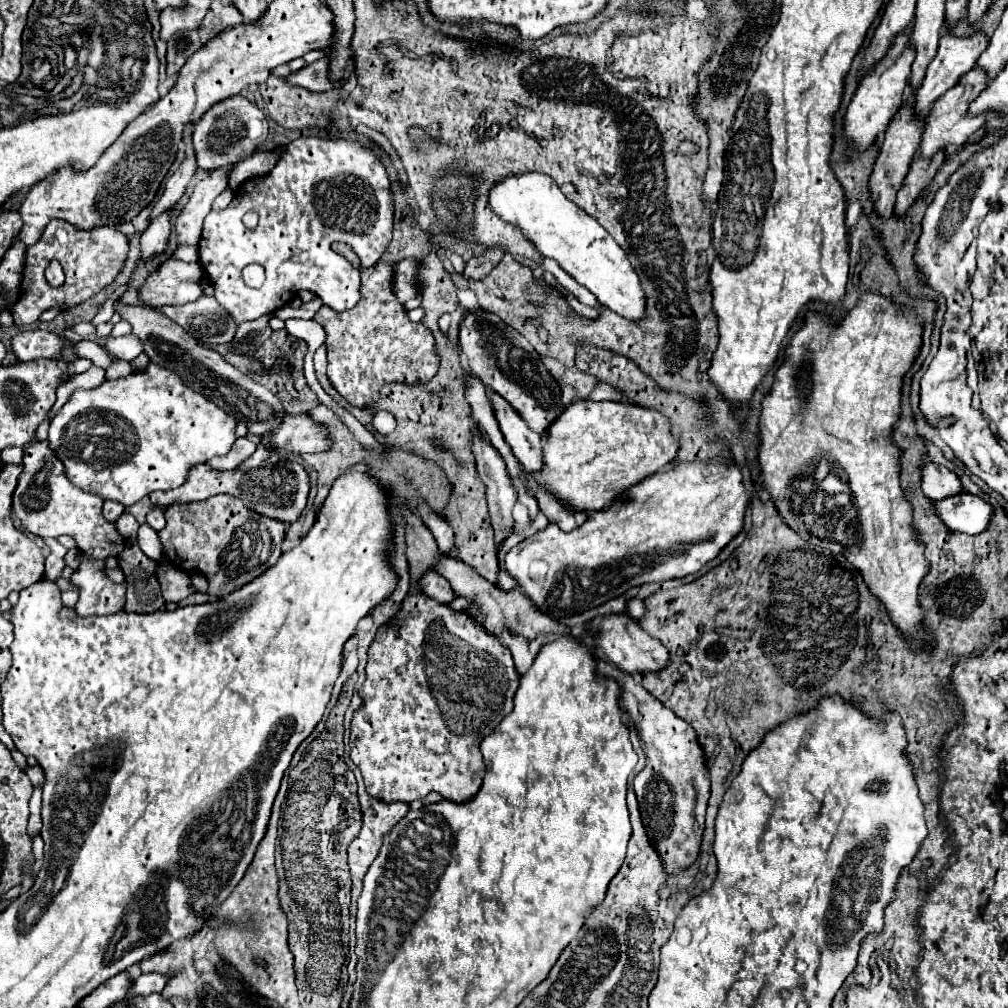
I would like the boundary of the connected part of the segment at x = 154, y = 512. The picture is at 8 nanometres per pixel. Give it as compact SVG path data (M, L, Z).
M152 508L152 510L148 512L148 524L150 524L156 532L160 532L160 530L166 526L164 510L160 510L160 508Z

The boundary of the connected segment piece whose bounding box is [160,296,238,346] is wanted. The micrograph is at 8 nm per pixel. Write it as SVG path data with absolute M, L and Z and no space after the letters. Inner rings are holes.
M200 296L196 302L184 306L166 306L160 312L204 346L228 344L238 330L238 324L214 296Z

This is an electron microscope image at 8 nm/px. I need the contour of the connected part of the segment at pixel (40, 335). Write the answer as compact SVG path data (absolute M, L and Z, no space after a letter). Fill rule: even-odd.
M24 330L12 338L12 354L18 362L30 362L38 358L58 360L62 350L62 336L48 330Z

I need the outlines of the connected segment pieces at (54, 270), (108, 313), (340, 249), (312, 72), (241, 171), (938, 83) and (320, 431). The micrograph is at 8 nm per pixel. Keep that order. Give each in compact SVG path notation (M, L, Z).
M53 260L45 271L48 283L53 287L58 287L64 283L65 275L62 266L57 260Z
M128 283L118 288L112 296L106 300L106 304L104 304L104 308L100 308L100 312L96 314L96 318L92 320L92 324L94 326L98 326L100 322L108 322L110 318L112 318L114 314L113 303L114 301L126 290Z
M334 242L331 248L344 257L346 257L354 266L360 268L360 262L358 256L354 251L351 251L351 247L342 242Z
M320 58L314 64L304 66L302 70L290 74L286 80L290 80L290 84L298 84L306 90L312 92L326 92L332 88L342 88L346 84L346 78L342 78L340 82L332 82L328 76L328 58Z
M258 150L252 156L240 160L234 166L234 172L230 174L230 188L236 190L242 182L254 178L254 176L266 176L278 162L280 158L280 150Z
M974 32L970 36L952 36L952 34L942 36L940 44L938 44L938 54L928 64L922 86L916 90L916 108L918 108L918 112L928 112L938 96L942 96L946 90L954 88L960 82L960 78L974 68L980 54L988 48L988 42L990 42L990 38L982 32Z
M308 414L284 416L282 428L278 432L270 432L270 436L262 436L262 440L274 444L278 452L326 452L332 446L330 432L326 426L314 422Z

